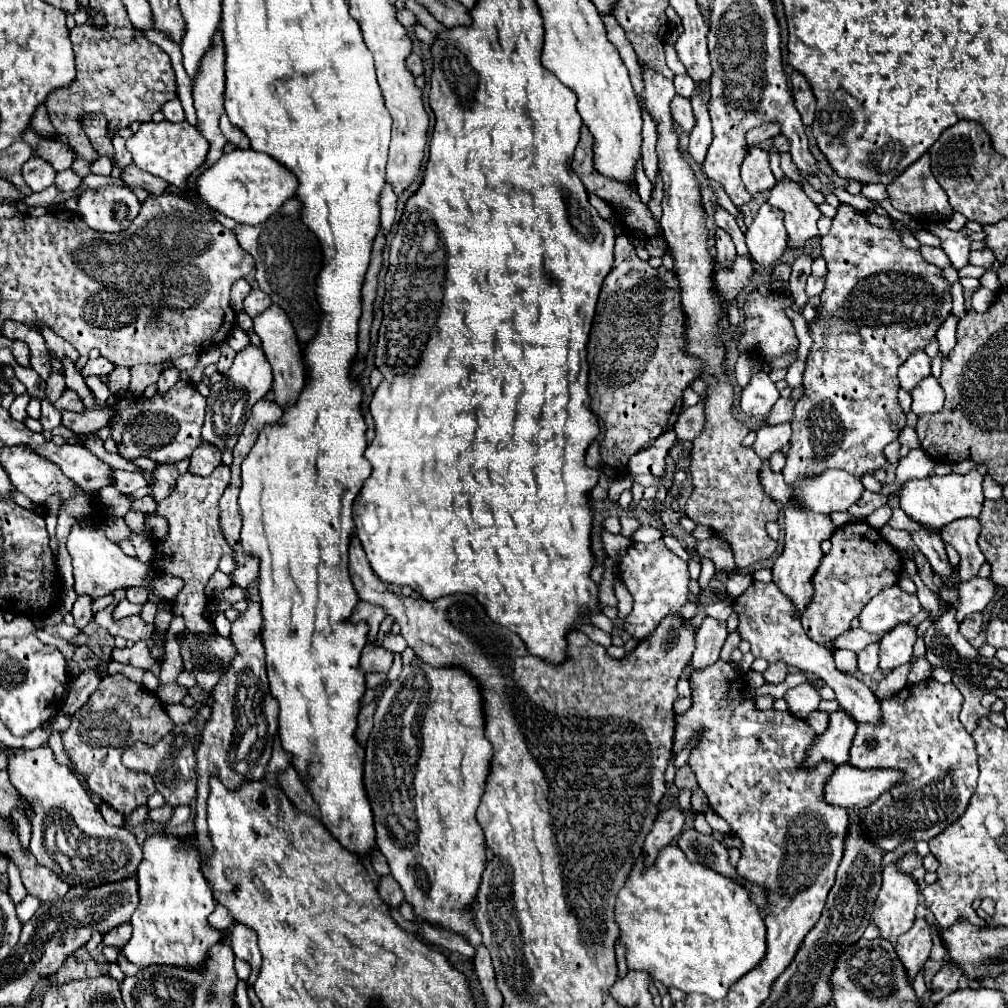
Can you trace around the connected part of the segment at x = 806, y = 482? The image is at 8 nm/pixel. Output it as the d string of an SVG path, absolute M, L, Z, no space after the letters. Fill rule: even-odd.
M764 460L762 468L760 468L760 486L764 488L764 494L770 496L774 502L780 502L780 504L794 502L796 506L818 512L818 514L848 510L864 492L862 482L856 476L842 472L842 470L828 470L828 472L822 472L820 476L798 476L792 484L788 484L784 480L782 472L772 472L768 460Z

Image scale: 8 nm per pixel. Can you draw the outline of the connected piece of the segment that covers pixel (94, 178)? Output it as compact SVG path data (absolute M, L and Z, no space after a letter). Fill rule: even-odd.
M90 173L83 179L81 185L87 189L94 189L105 185L124 186L127 184L121 178L112 178L110 176L100 176Z

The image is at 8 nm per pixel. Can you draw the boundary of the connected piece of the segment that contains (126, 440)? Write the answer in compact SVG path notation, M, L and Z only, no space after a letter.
M178 382L166 394L154 394L152 398L124 398L124 394L120 394L110 408L116 412L108 422L112 440L118 444L118 454L126 460L146 456L156 460L158 464L178 462L188 458L202 444L200 428L206 416L206 398L200 398L200 392L192 382Z

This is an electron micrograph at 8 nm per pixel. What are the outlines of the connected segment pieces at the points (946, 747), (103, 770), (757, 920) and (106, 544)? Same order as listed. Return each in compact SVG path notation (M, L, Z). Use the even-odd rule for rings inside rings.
M922 680L914 686L908 684L892 698L880 700L880 710L882 710L882 718L878 724L862 724L862 722L856 724L858 728L852 740L848 764L860 770L892 768L902 772L902 780L896 786L880 794L876 802L872 802L868 808L860 812L866 838L882 852L892 852L900 844L904 844L904 840L914 840L914 842L932 840L948 824L952 824L966 812L966 806L970 802L970 796L974 794L978 780L978 762L976 762L978 754L972 736L964 730L958 718L962 710L962 694L958 692L958 688L954 688L954 684L940 684L936 680ZM866 736L874 736L878 740L878 748L874 748L874 752L870 752L866 744L862 744Z
M108 674L88 702L72 714L70 728L62 734L62 744L74 772L84 776L88 788L116 812L128 816L138 806L144 806L156 788L150 774L124 768L120 760L122 752L136 742L154 746L170 732L170 728L174 728L174 724L154 692L128 680L124 674Z
M678 846L662 848L658 858L646 868L644 858L636 858L626 884L616 894L614 920L620 928L618 942L626 948L628 968L644 970L654 980L674 986L684 994L698 992L722 1000L730 986L766 954L766 926L758 908L750 904L746 888L698 862L688 862Z
M78 522L72 526L66 548L72 556L72 574L74 574L74 590L78 596L90 596L92 600L112 594L114 590L128 590L134 586L148 586L154 578L154 568L150 564L142 564L136 558L126 556L118 544L112 544L104 530L94 522Z

